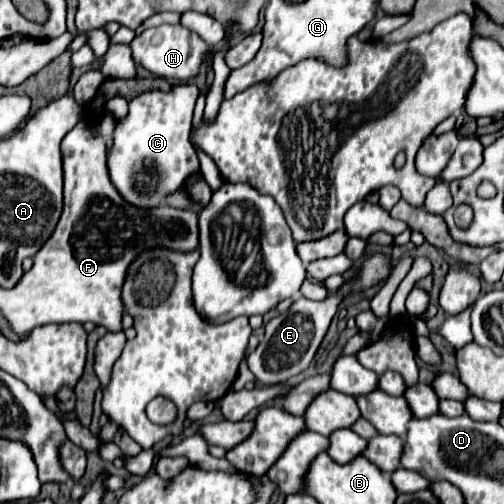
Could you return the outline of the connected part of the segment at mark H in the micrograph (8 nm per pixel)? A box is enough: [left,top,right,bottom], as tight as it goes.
[130,25,208,81]

